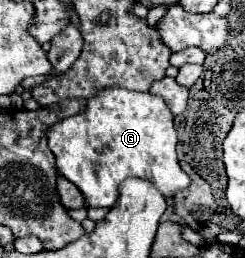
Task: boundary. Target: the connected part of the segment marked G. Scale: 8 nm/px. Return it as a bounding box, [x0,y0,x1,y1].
[49,87,191,209]

